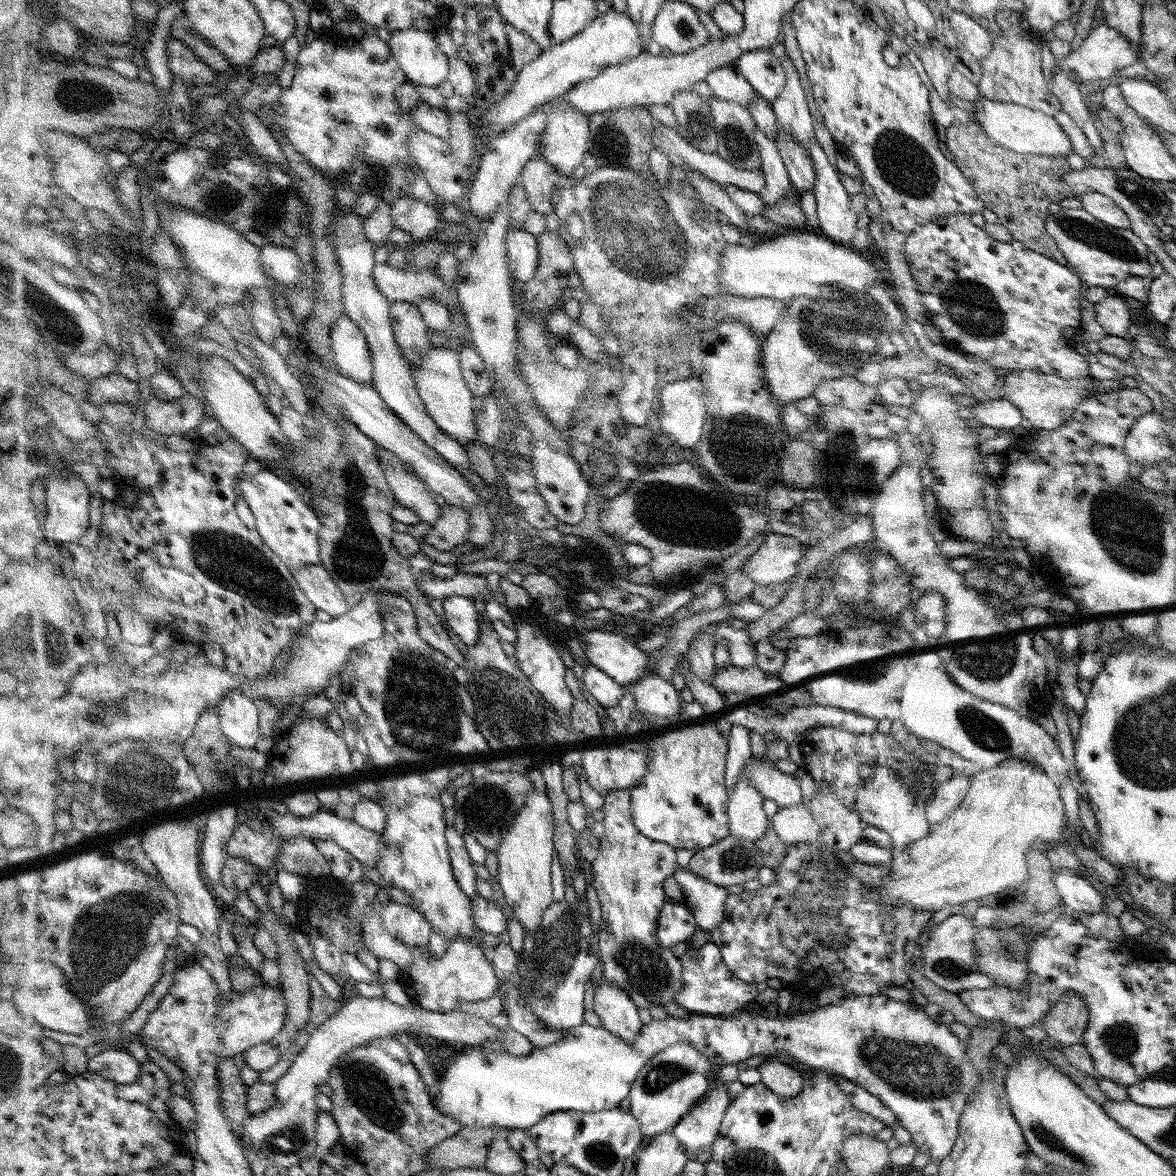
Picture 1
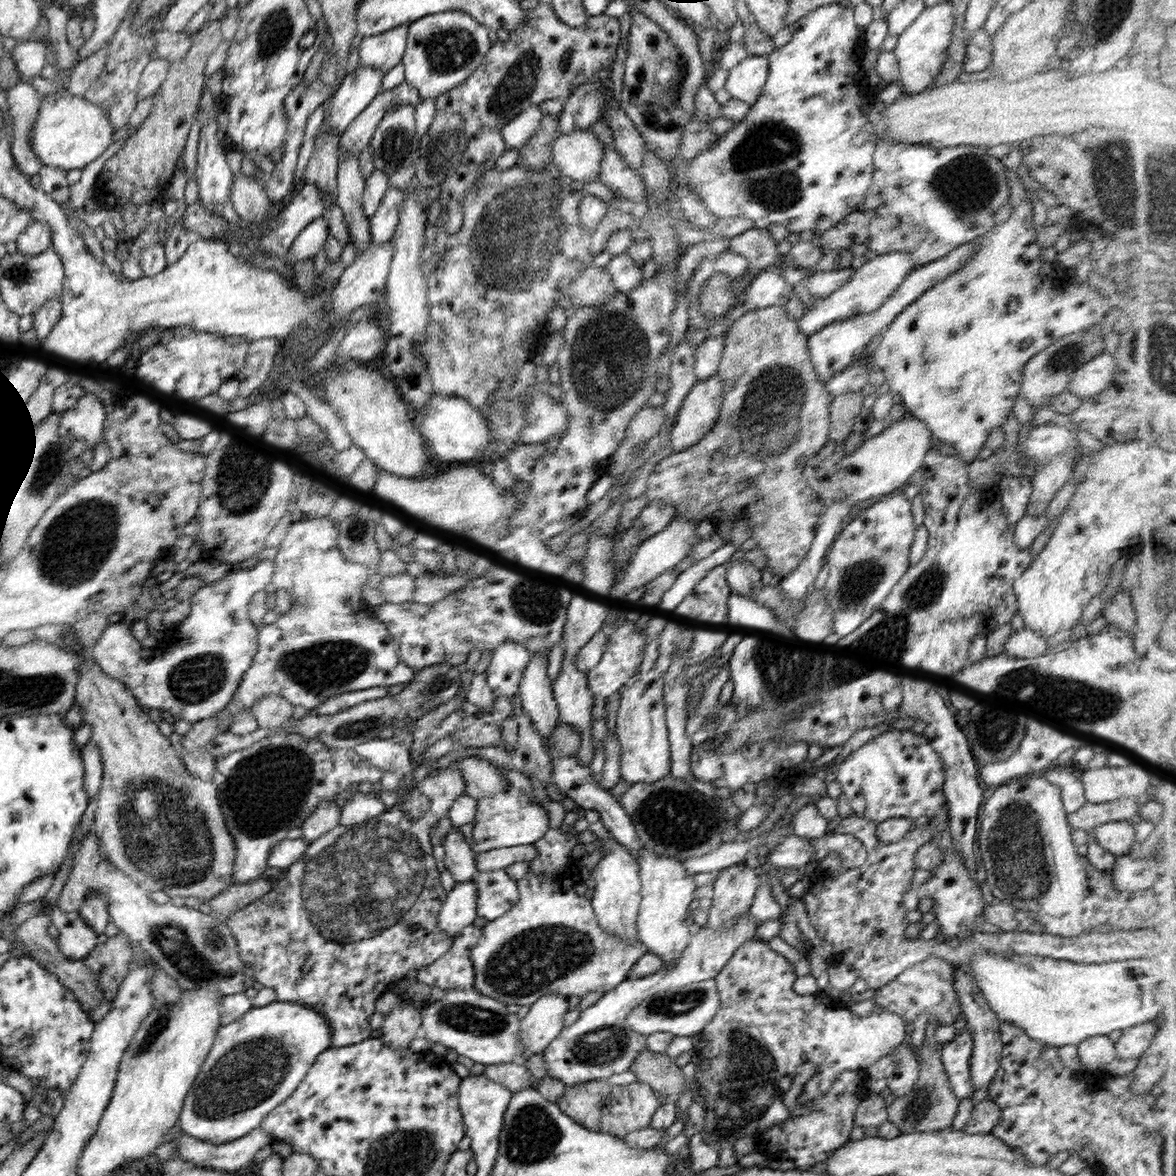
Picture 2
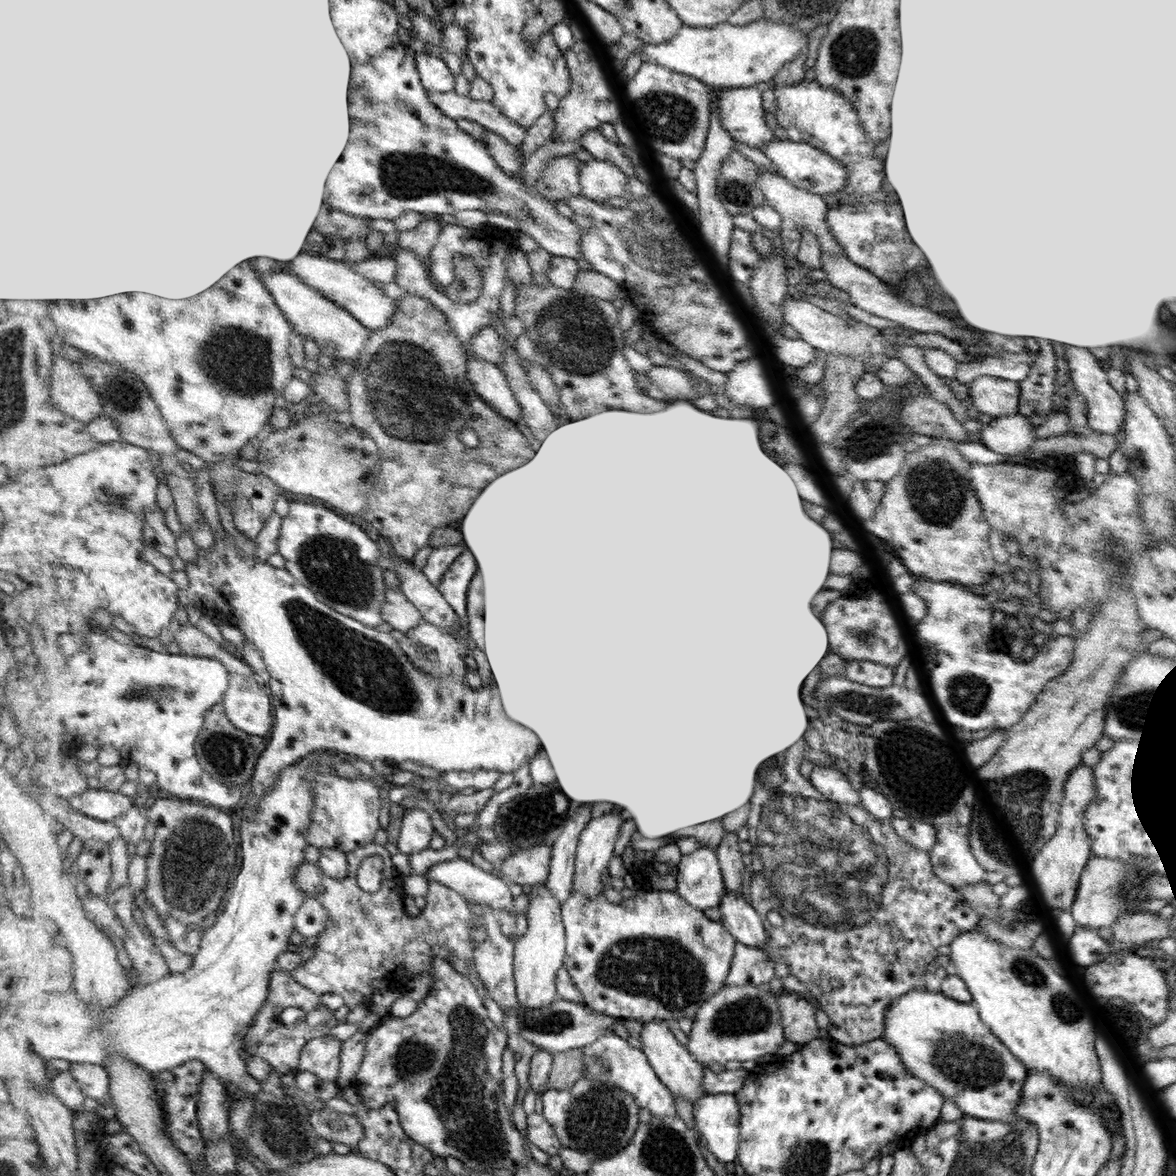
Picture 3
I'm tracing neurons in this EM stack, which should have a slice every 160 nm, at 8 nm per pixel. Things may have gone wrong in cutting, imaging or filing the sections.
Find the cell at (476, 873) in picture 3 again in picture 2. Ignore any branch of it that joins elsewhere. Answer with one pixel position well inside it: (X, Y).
(793, 852)

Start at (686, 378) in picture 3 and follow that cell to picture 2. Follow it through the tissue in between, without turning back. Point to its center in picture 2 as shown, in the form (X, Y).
(546, 418)

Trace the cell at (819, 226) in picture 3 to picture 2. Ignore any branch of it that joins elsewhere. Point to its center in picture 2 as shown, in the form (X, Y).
(358, 136)

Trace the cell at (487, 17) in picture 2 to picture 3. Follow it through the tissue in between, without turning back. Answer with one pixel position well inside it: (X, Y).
(726, 56)

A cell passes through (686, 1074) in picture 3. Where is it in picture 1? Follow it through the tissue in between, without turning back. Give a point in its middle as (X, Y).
(614, 1010)

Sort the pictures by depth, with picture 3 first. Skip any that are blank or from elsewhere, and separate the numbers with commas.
3, 2, 1

